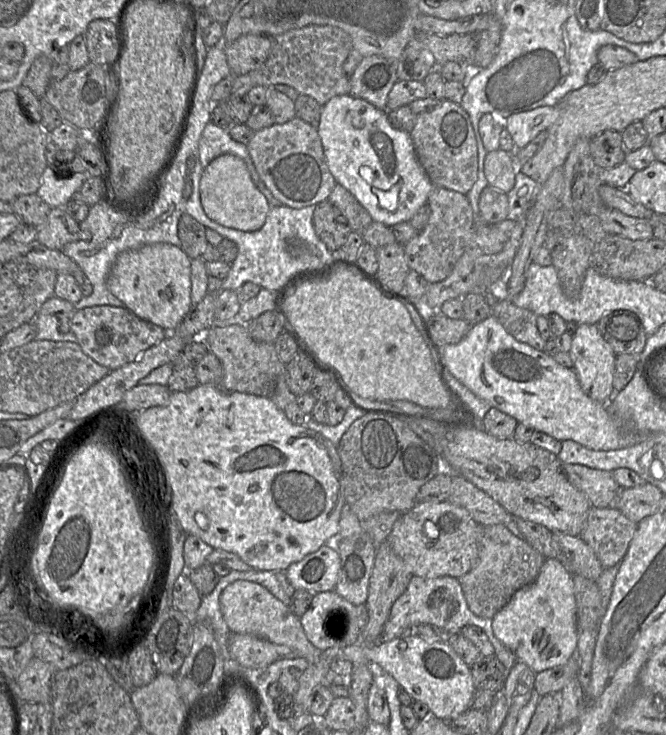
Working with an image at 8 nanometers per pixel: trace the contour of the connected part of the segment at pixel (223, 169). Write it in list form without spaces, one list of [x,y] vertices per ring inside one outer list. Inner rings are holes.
[[[223,154],[203,169],[200,179],[201,205],[209,219],[245,232],[259,230],[271,208],[265,196],[253,183],[245,162],[238,156]]]

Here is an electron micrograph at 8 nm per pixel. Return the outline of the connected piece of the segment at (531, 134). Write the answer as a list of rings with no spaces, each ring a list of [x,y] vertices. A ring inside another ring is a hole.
[[[541,106],[529,111],[510,115],[502,121],[515,144],[523,148],[540,132],[548,130],[559,116],[557,106]]]

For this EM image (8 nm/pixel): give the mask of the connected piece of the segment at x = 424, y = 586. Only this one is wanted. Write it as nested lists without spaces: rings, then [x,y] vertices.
[[[412,575],[406,590],[396,599],[391,607],[379,642],[412,634],[414,628],[422,623],[435,625],[450,634],[460,634],[461,628],[466,625],[477,626],[485,632],[494,647],[494,655],[507,670],[510,671],[517,662],[515,654],[495,637],[492,630],[492,619],[481,618],[470,611],[460,583],[455,577],[441,576],[436,578],[423,578]]]

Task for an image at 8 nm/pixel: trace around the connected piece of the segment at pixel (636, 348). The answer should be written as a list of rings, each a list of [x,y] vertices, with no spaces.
[[[629,310],[612,311],[596,326],[616,355],[641,354],[648,338],[639,316]]]

